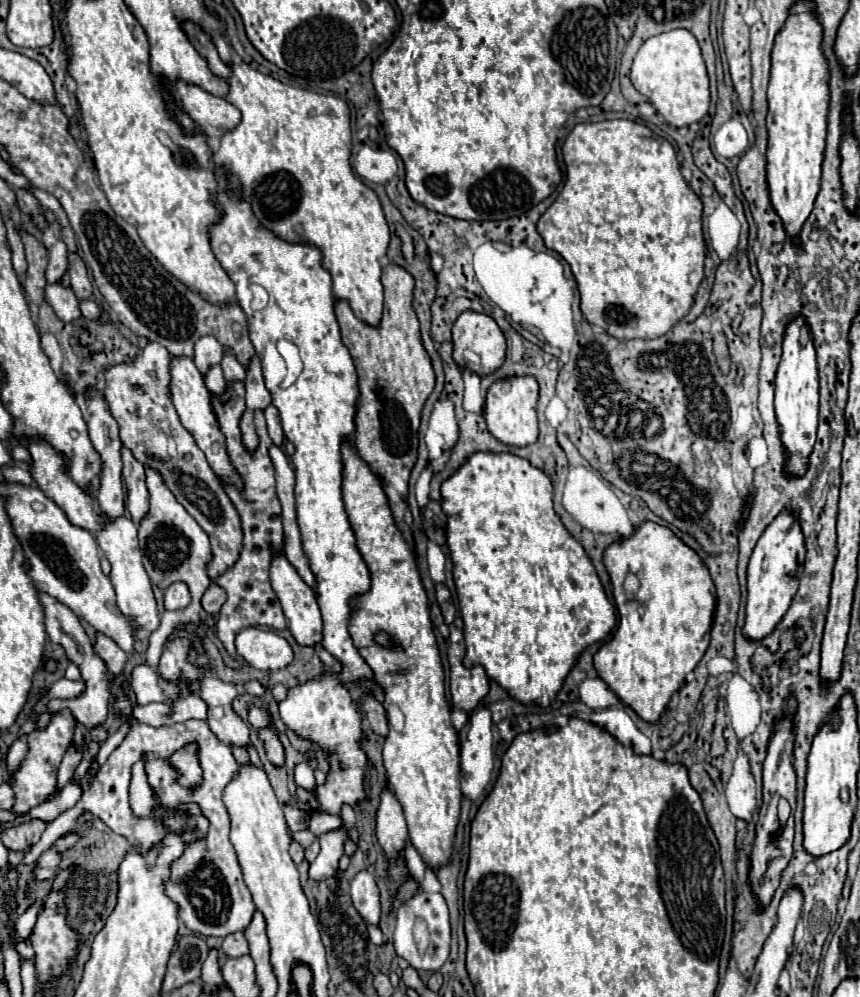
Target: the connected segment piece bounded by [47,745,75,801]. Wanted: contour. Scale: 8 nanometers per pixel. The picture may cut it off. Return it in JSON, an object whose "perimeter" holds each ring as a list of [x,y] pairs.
{"perimeter":[[[71,745],[71,747],[67,749],[67,753],[63,755],[63,761],[61,761],[61,765],[59,765],[59,775],[57,775],[57,791],[51,793],[51,795],[47,797],[47,801],[55,799],[55,797],[61,793],[61,789],[63,789],[63,787],[67,785],[67,781],[71,779],[73,771],[75,771],[75,745]]]}

